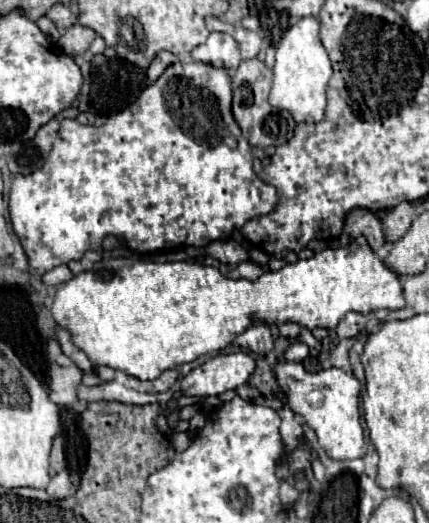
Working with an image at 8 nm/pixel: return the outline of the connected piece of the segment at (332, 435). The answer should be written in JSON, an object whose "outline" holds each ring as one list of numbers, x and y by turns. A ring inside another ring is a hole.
{"outline":[[277,360,273,366,273,374,287,396,287,406,303,416,305,424,315,430,319,444,327,450,327,454,335,460,353,460,363,458,367,452,361,414,359,414,359,392,361,384,355,376,345,374,339,368,325,368,317,374,309,374,303,364,287,364,285,360]]}

